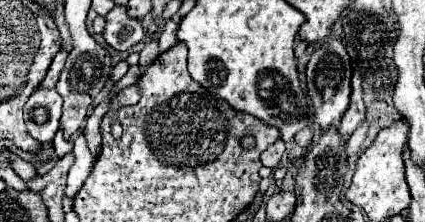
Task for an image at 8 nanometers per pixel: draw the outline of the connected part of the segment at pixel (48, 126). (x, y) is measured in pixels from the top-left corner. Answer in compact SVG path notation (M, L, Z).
M37 89L25 103L27 131L39 143L51 143L61 119L61 95L55 89Z

